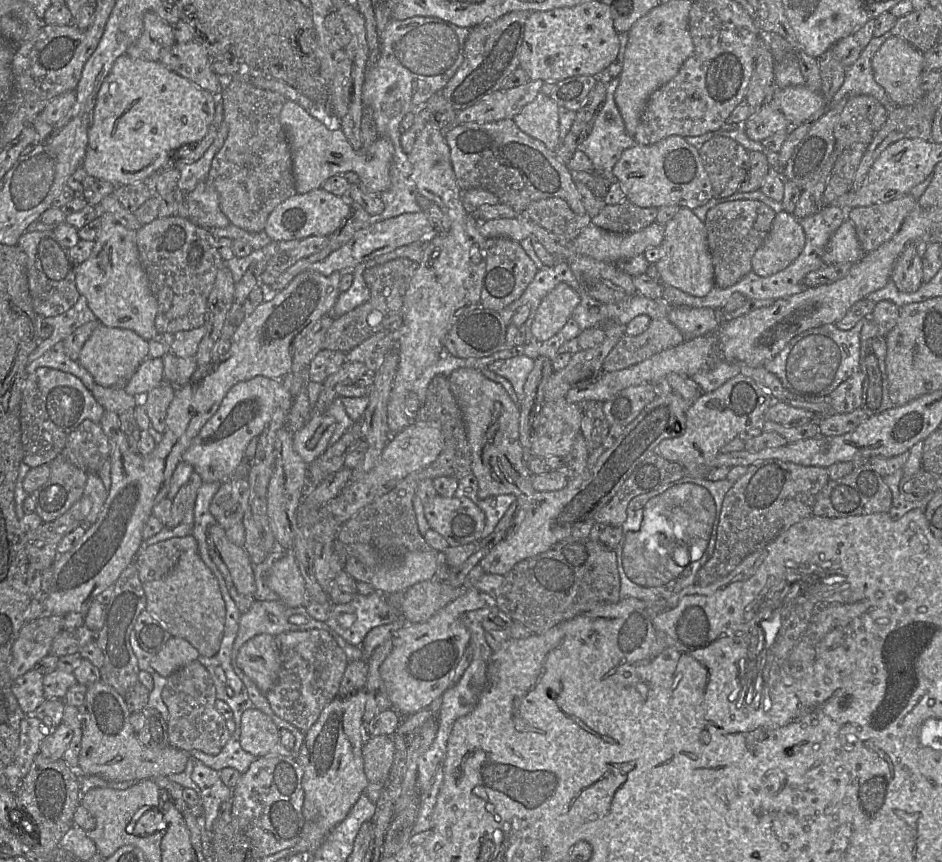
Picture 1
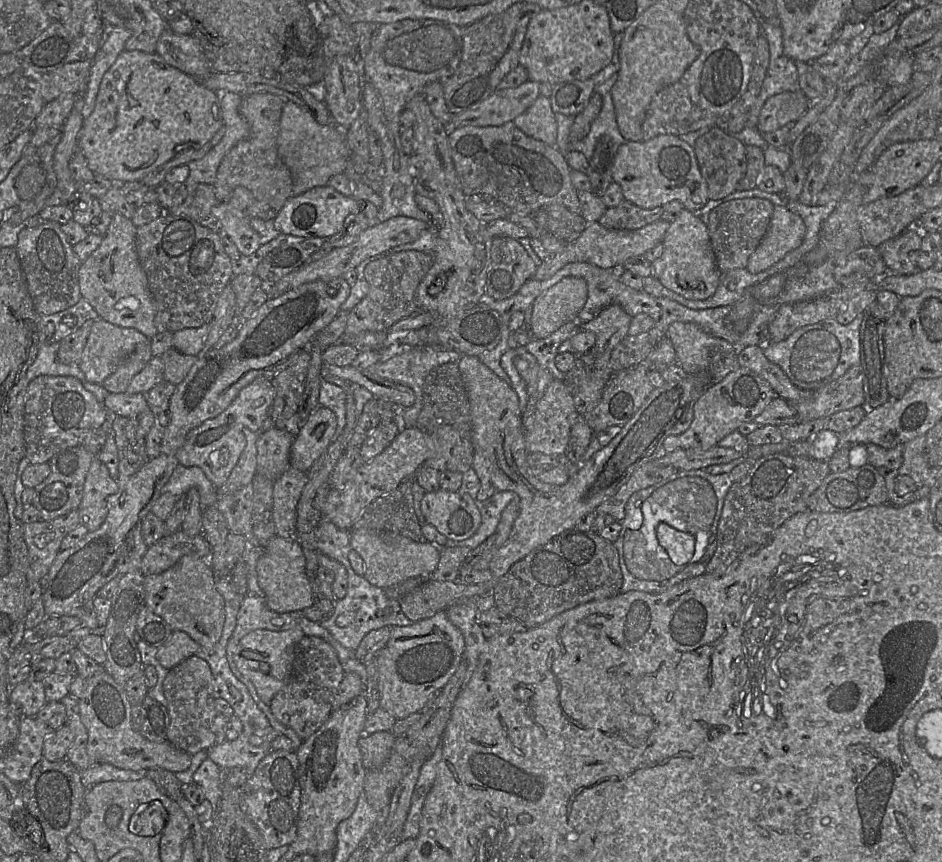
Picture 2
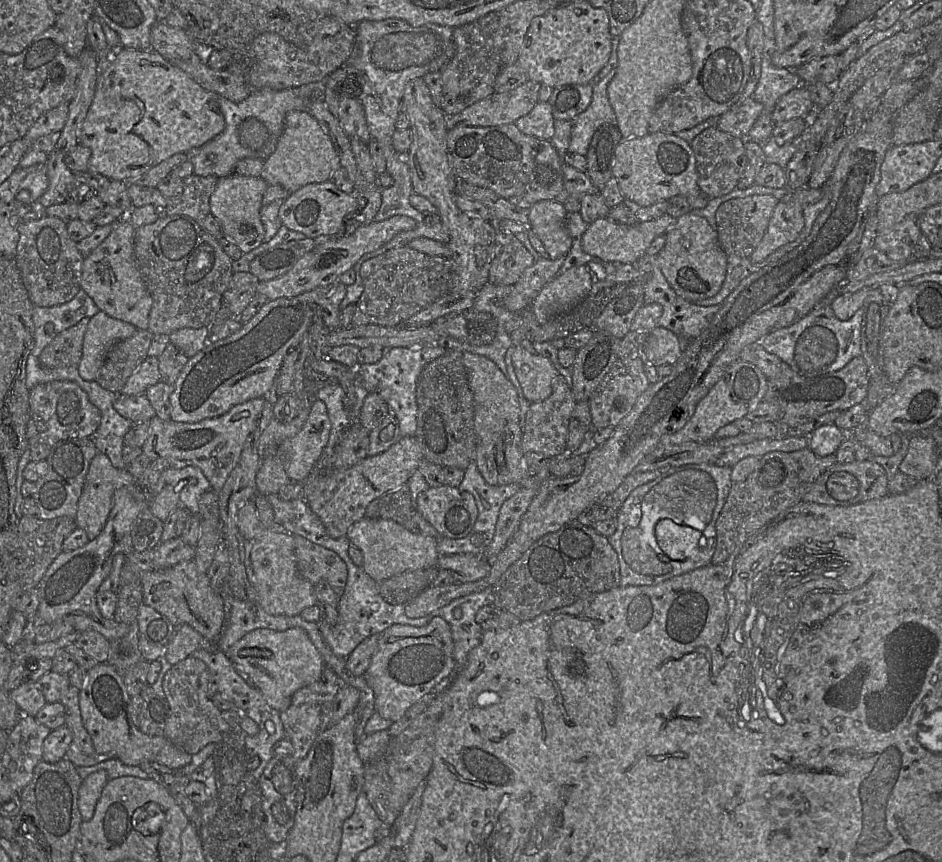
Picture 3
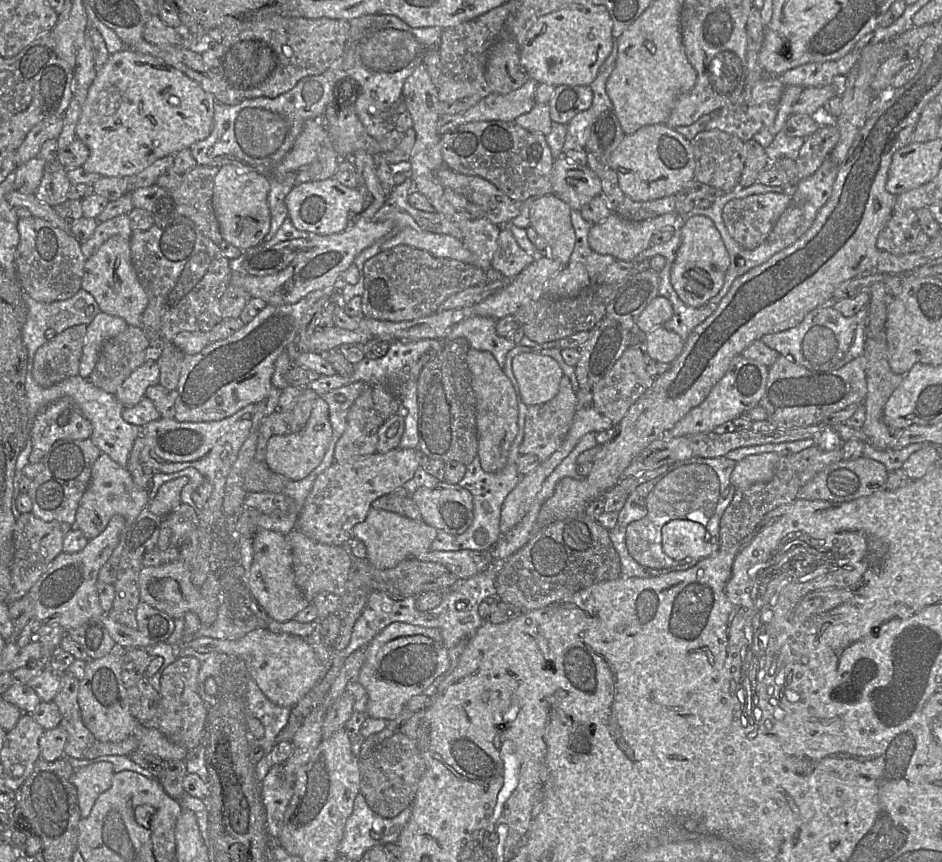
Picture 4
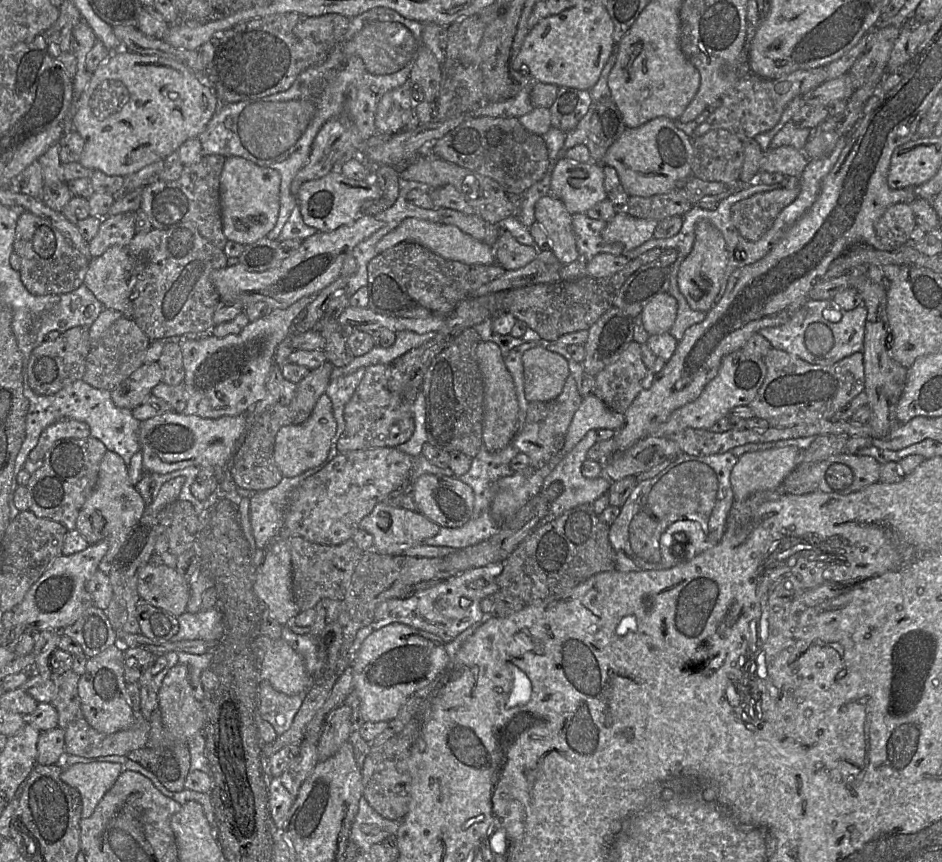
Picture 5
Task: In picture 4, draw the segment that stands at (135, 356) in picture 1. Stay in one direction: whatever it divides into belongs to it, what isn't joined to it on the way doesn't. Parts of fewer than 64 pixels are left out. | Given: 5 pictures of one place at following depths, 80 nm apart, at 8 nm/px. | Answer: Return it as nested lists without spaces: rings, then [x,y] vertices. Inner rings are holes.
[[[100,311],[87,325],[84,337],[79,376],[87,379],[97,362],[103,344],[123,332],[128,327],[121,317]]]

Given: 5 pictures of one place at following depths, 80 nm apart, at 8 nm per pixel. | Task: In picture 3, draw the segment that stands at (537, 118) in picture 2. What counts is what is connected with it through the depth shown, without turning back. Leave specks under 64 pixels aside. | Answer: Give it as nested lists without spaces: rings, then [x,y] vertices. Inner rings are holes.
[[[538,101],[528,114],[518,118],[514,124],[525,135],[550,140],[555,132],[554,121],[550,103]]]

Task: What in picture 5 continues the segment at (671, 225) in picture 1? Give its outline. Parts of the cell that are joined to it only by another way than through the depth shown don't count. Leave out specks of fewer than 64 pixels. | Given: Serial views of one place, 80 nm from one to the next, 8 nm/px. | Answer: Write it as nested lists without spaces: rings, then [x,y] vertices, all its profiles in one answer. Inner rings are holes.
[[[706,220],[698,222],[693,247],[678,271],[679,290],[692,309],[708,313],[716,304],[727,264],[728,251],[722,233]]]

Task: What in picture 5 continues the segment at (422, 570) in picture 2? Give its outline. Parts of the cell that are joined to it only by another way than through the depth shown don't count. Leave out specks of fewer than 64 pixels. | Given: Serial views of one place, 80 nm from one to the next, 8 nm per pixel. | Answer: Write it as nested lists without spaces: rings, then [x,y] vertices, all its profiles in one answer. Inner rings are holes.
[[[383,502],[375,505],[373,510],[359,523],[359,529],[373,536],[373,550],[385,555],[400,554],[403,550],[423,543],[425,539],[435,536],[440,526],[430,521],[420,512],[395,508]]]

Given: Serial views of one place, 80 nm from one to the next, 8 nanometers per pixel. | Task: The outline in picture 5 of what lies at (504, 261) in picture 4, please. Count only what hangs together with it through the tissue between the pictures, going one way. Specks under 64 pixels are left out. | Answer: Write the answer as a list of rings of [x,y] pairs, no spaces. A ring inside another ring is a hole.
[[[501,231],[494,245],[494,251],[495,262],[506,271],[524,267],[537,256],[537,253],[532,246],[519,243],[507,231]]]

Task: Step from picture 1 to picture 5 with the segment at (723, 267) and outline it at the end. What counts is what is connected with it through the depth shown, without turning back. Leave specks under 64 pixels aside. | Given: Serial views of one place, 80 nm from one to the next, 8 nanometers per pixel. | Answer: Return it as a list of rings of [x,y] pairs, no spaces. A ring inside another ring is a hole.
[[[800,186],[752,195],[731,207],[731,220],[746,240],[757,241],[772,226],[780,211],[799,195]]]

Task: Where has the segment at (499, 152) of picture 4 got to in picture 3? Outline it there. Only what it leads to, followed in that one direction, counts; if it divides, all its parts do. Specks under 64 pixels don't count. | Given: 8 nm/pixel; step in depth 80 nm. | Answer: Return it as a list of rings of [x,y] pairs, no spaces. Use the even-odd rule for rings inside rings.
[[[514,123],[499,126],[458,126],[447,131],[448,162],[457,179],[471,185],[492,190],[512,204],[528,209],[540,200],[554,200],[565,207],[568,213],[580,212],[580,199],[568,193],[563,181],[563,158],[549,140],[529,136],[519,131]]]

